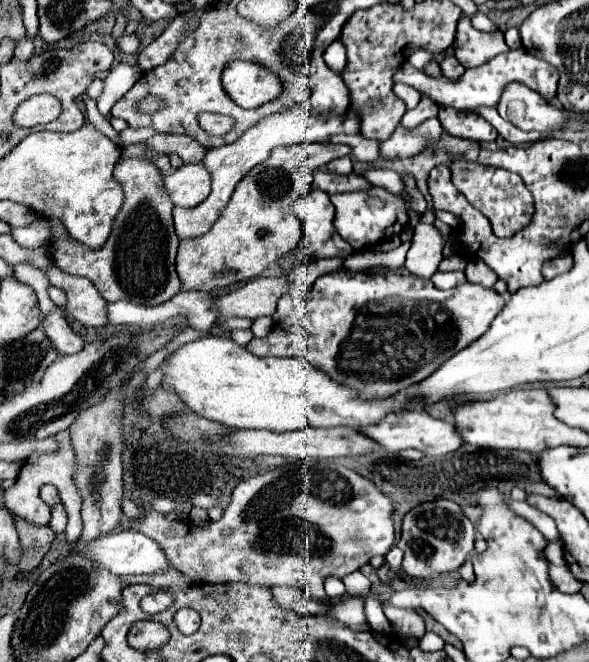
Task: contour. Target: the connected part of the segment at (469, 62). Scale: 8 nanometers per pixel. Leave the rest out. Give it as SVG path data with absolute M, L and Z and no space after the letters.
M462 16L460 24L458 24L458 34L454 40L454 56L460 60L462 66L474 68L474 66L488 62L496 54L510 50L504 40L494 40L494 36L500 36L500 32L488 34L488 36L482 36L482 34L486 34L486 32L476 30L472 26L472 22L466 16Z

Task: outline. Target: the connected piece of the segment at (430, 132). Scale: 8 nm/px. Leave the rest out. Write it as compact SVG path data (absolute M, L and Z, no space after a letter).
M428 118L426 122L420 124L418 128L414 128L412 132L398 126L388 140L380 142L380 156L386 160L402 160L402 158L414 156L410 152L416 152L416 154L422 152L442 132L444 130L438 122L438 118Z

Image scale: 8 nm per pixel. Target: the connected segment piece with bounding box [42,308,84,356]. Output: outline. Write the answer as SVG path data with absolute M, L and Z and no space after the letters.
M60 308L50 312L44 318L42 326L44 326L44 334L48 336L48 340L52 342L52 346L56 348L56 352L60 356L76 354L76 352L80 352L80 348L84 348L84 340L68 326L64 312Z

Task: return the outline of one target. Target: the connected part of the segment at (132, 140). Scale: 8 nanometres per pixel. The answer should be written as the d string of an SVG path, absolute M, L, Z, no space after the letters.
M126 128L122 130L118 136L120 136L120 144L136 144L136 142L144 142L144 138L152 138L156 132L154 130L148 130L148 128Z

